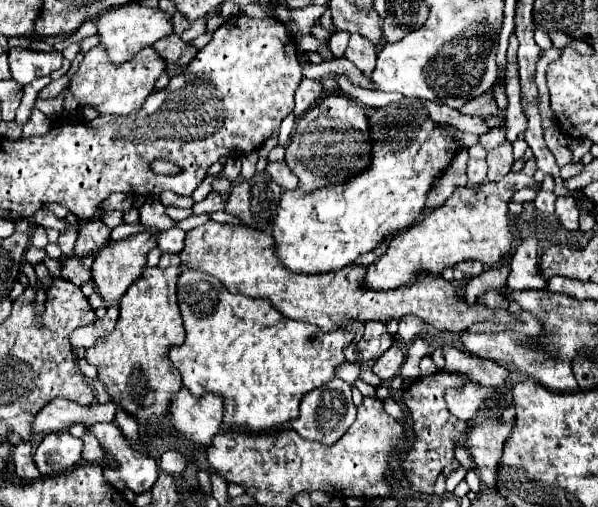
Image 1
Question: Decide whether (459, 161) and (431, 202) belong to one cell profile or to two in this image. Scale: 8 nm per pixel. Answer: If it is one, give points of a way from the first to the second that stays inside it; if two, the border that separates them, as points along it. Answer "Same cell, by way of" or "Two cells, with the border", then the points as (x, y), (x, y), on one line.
Same cell, by way of (445, 184)

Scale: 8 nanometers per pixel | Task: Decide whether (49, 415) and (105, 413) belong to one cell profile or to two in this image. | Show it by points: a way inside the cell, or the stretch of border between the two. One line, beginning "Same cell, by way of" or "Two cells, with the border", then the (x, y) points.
Same cell, by way of (77, 414)

